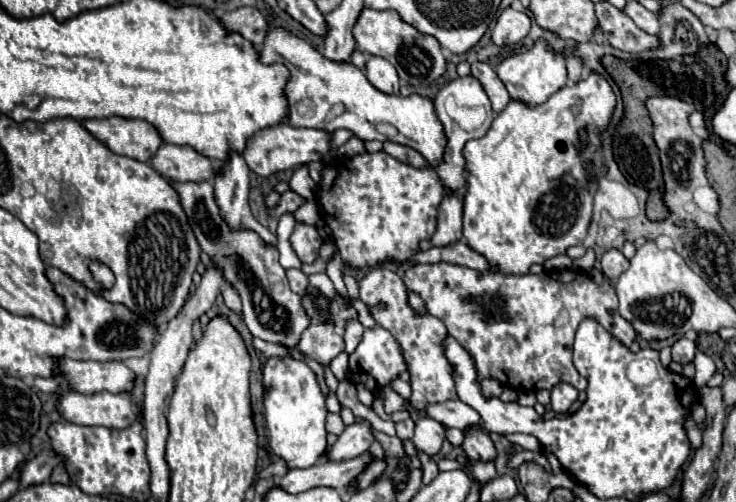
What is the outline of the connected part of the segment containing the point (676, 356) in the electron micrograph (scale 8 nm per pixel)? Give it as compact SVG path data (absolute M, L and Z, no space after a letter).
M680 337L672 345L672 359L678 361L678 363L682 363L682 365L688 363L688 361L692 361L694 353L696 353L696 345L694 345L694 341L690 341L686 337Z

